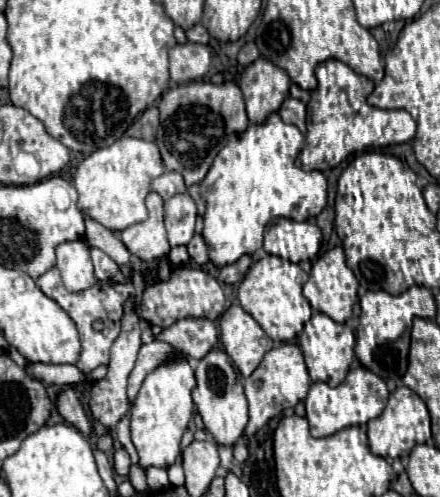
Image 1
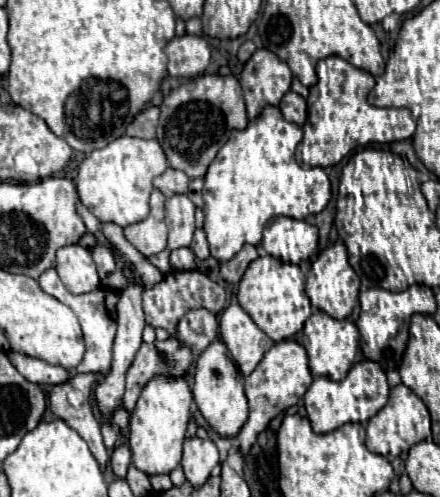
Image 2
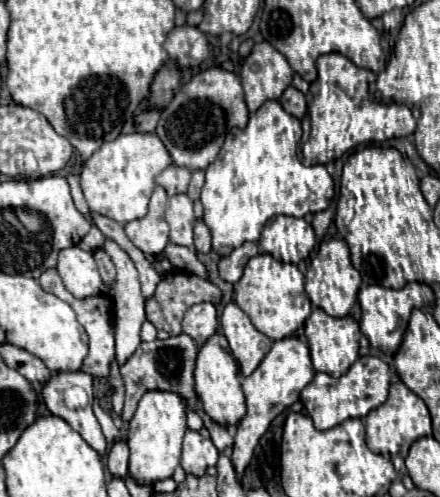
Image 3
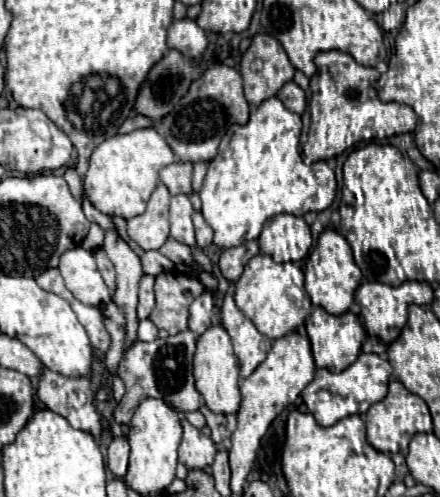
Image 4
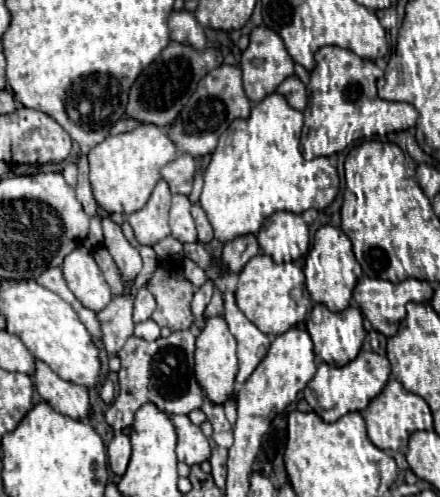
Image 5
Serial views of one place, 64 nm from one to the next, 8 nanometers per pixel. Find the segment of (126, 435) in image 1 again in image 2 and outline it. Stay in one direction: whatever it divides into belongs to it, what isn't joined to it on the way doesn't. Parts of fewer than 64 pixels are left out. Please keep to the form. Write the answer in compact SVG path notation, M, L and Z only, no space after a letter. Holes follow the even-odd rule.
M118 406L118 408L114 410L112 424L114 424L114 426L118 426L122 434L126 434L126 428L128 428L128 414L126 414L126 410L124 410L122 406Z

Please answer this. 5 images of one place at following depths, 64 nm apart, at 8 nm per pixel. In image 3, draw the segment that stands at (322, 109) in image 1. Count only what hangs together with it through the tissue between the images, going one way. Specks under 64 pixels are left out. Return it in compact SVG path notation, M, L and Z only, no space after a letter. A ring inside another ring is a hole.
M338 52L320 56L316 60L316 70L318 78L310 84L308 114L302 120L304 136L300 150L306 164L328 164L358 144L384 142L414 132L416 120L408 106L378 104L370 100L370 84L376 78L372 70L356 66Z

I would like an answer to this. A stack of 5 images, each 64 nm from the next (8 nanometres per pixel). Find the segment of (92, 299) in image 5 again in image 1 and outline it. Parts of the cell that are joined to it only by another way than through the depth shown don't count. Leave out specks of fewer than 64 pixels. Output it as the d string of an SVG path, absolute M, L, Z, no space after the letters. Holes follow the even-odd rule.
M82 240L64 242L56 248L58 264L56 268L62 274L62 282L70 292L82 292L94 286L98 280L94 278L94 266L90 260L90 250Z

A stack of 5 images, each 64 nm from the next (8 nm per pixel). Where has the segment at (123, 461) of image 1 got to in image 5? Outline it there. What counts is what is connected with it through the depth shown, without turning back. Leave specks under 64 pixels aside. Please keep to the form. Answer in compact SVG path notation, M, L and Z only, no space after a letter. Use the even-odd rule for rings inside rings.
M116 434L108 444L108 464L114 474L122 476L130 460L130 438L126 434Z

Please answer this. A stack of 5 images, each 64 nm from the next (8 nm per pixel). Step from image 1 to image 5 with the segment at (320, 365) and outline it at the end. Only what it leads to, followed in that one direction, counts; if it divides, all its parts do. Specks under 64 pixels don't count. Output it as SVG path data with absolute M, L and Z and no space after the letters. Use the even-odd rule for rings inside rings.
M316 304L310 318L306 320L308 334L312 336L314 342L314 352L320 362L326 364L348 364L348 360L354 360L362 348L366 330L364 330L364 316L360 308L348 306L342 312L330 312L322 304Z

